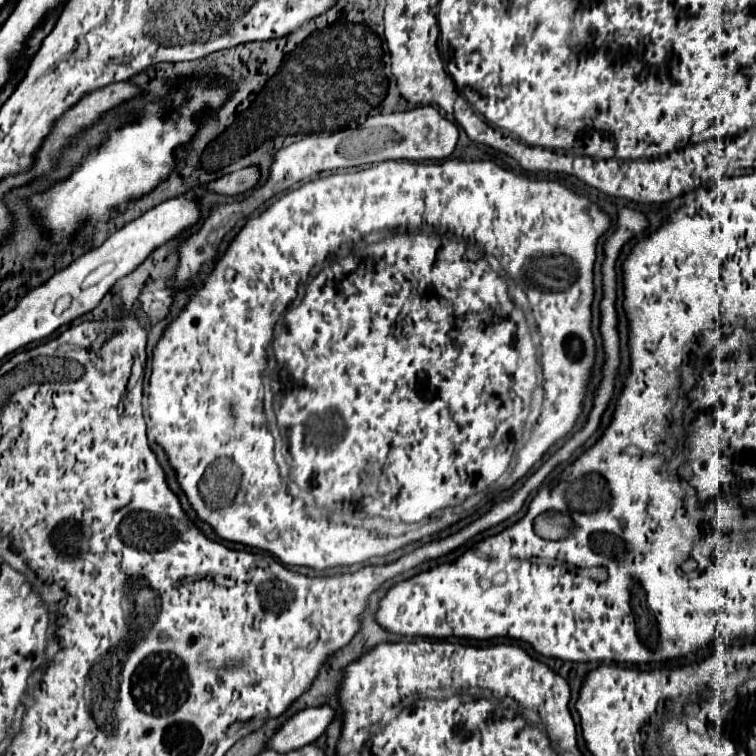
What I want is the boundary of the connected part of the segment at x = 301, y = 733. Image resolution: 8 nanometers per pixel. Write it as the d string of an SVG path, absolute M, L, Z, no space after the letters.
M330 707L304 709L284 721L284 725L268 739L264 749L274 749L278 753L288 753L292 749L300 749L314 739L318 739L328 723L332 721L334 711Z

